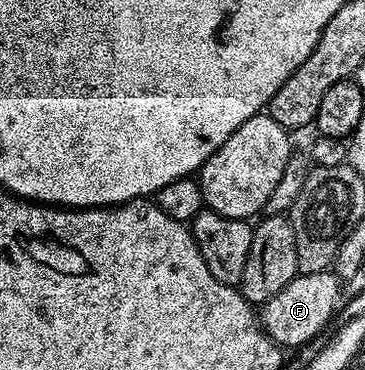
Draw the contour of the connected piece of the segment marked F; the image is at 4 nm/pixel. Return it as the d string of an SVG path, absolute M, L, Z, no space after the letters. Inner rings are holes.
M332 270L318 274L297 274L259 309L260 327L281 349L300 349L317 339L321 335L319 332L331 322L332 315L337 315L342 304L340 287L341 281Z

